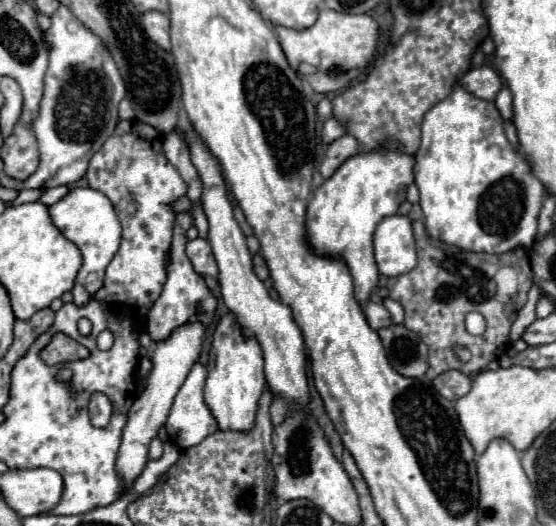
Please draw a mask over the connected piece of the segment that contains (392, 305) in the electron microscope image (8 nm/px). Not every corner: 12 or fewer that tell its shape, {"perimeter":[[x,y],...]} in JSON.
{"perimeter":[[384,298],[394,324],[402,324],[404,308],[392,298]]}

